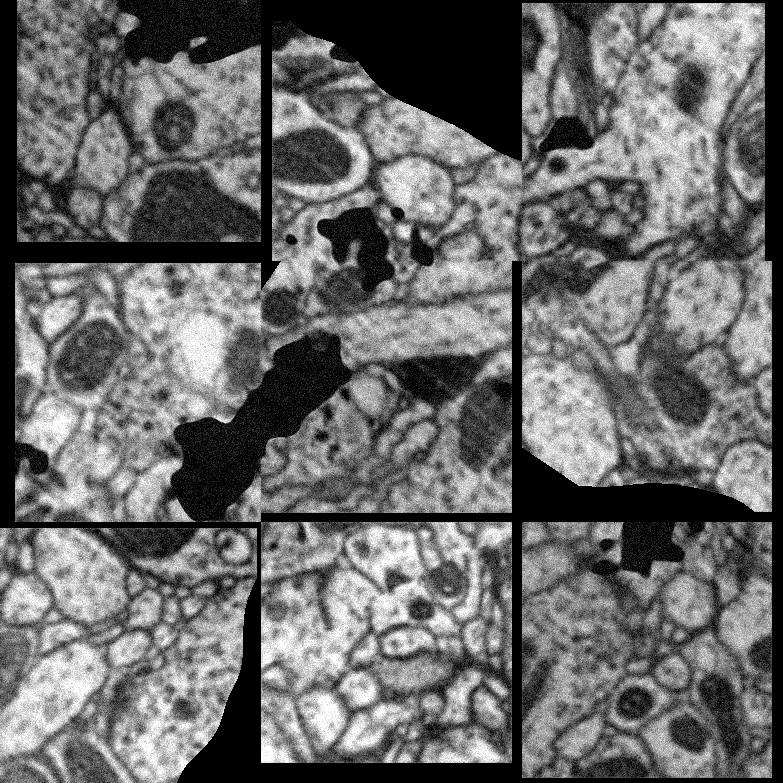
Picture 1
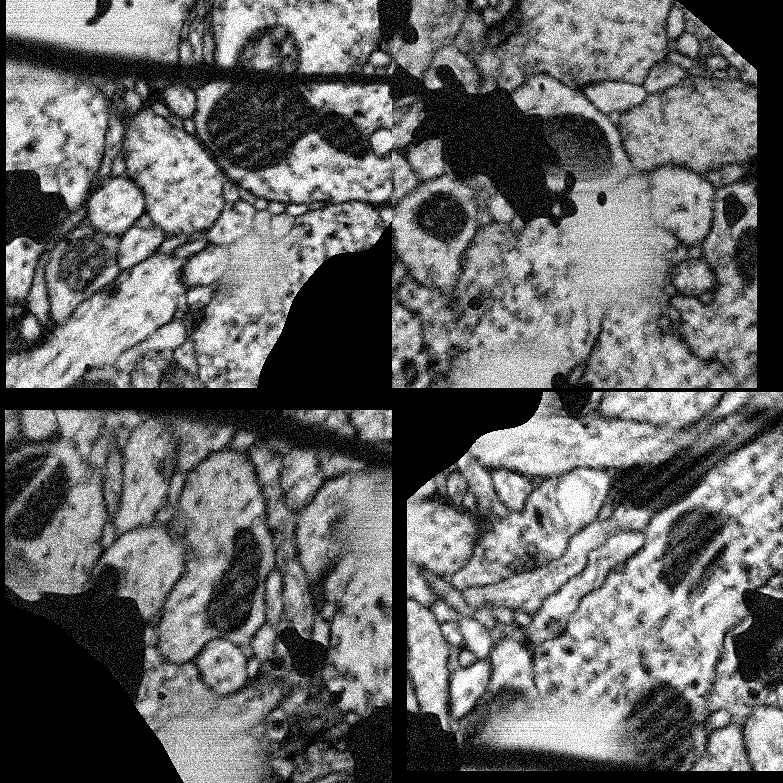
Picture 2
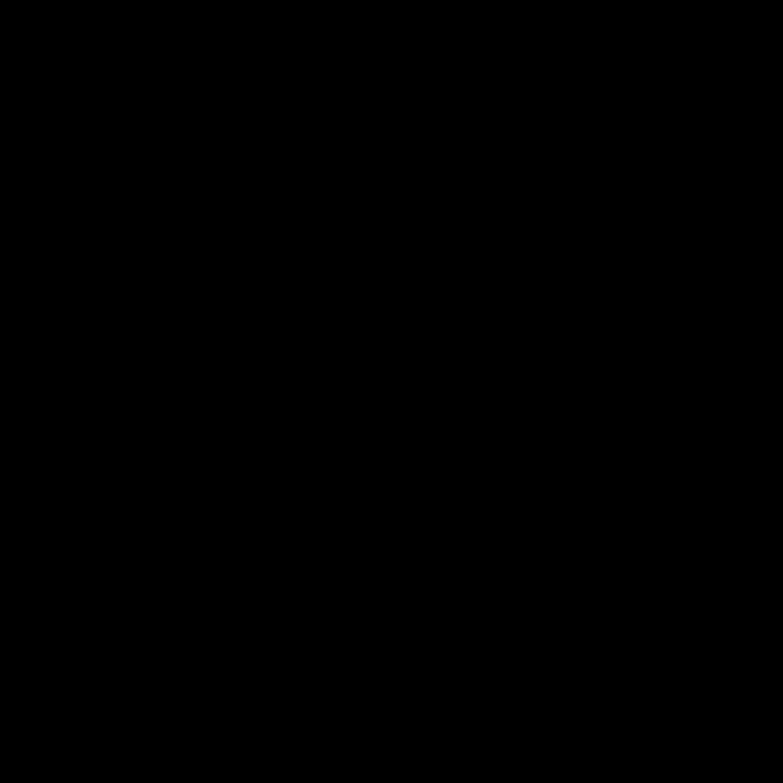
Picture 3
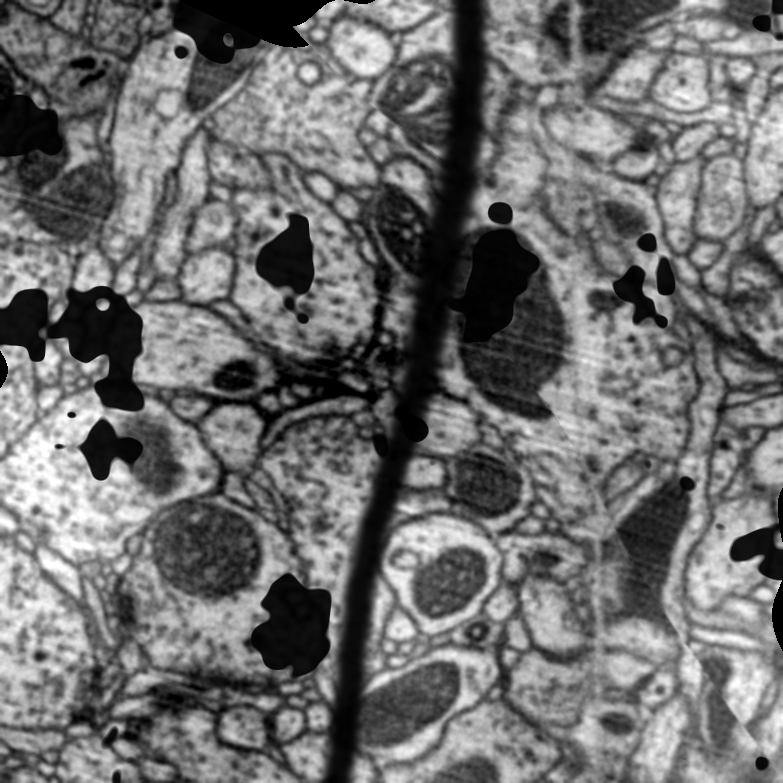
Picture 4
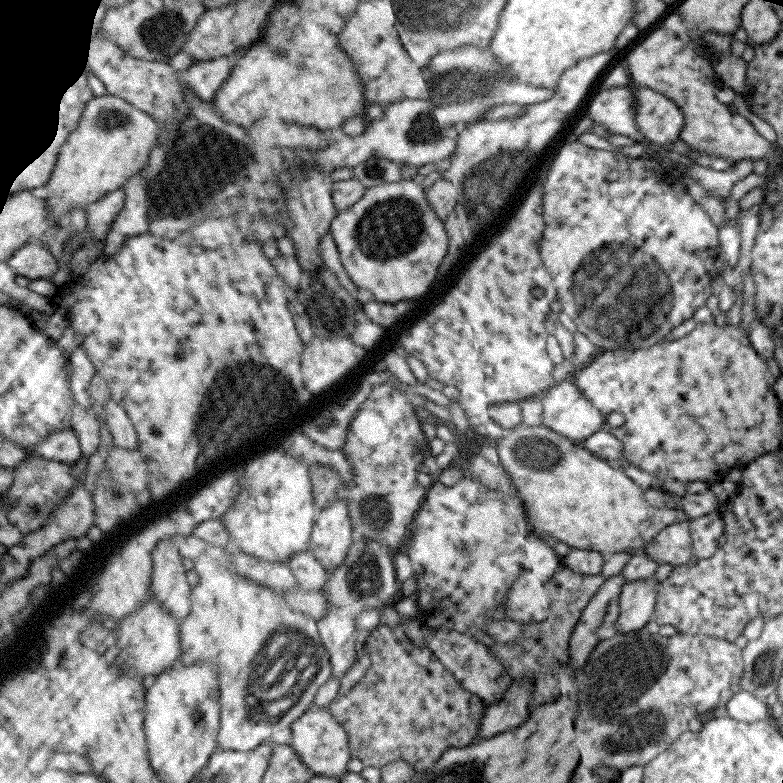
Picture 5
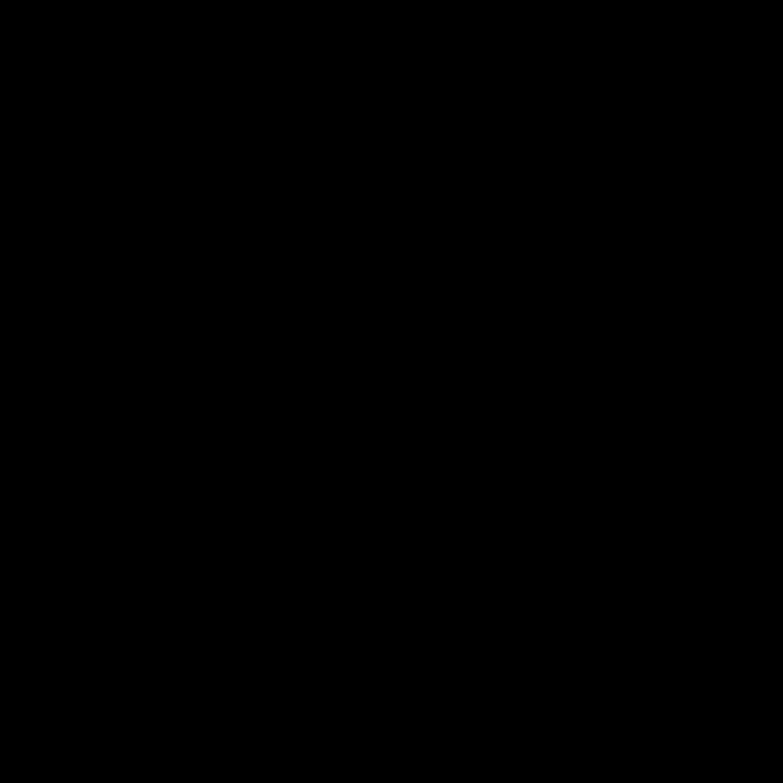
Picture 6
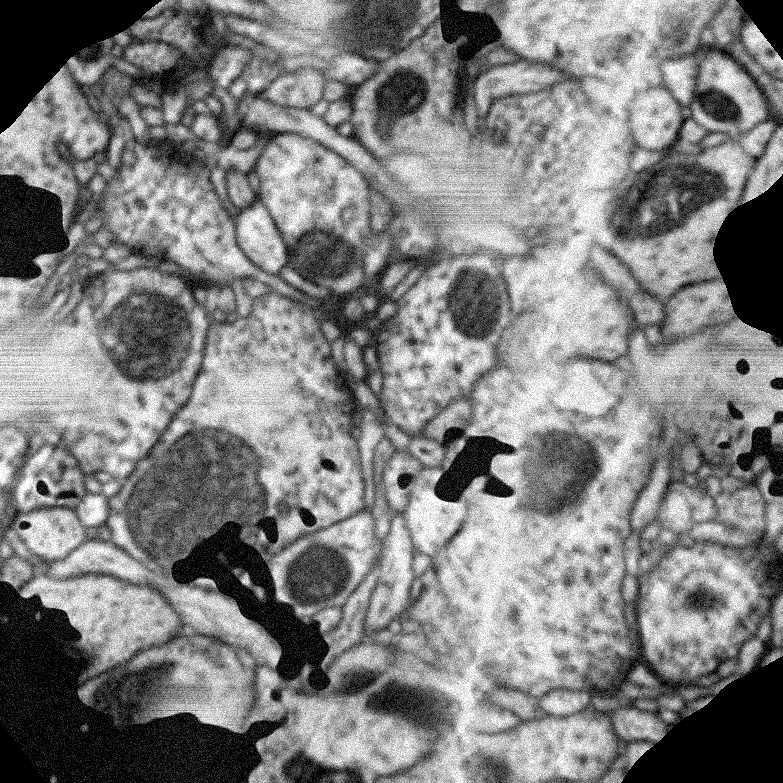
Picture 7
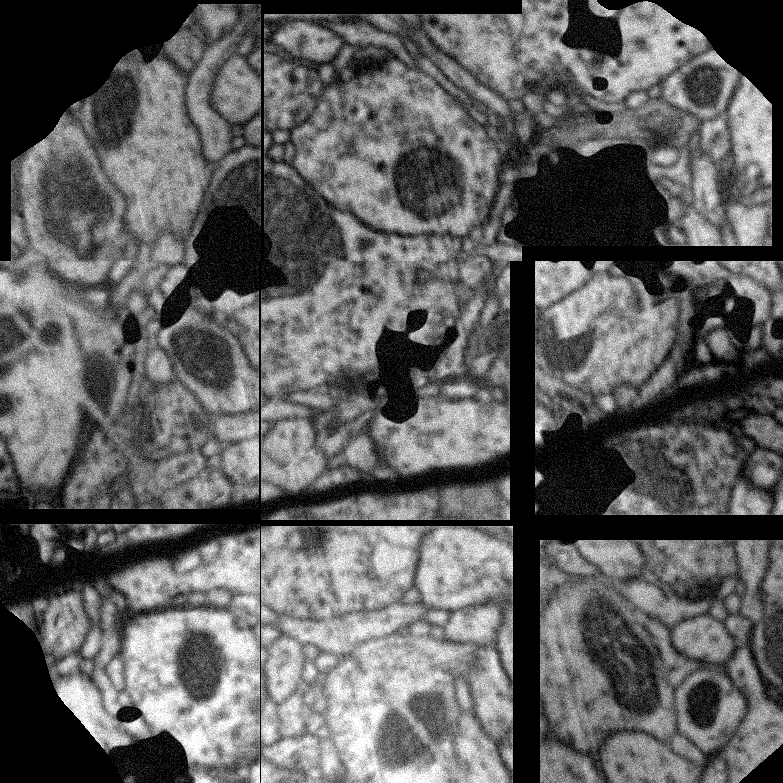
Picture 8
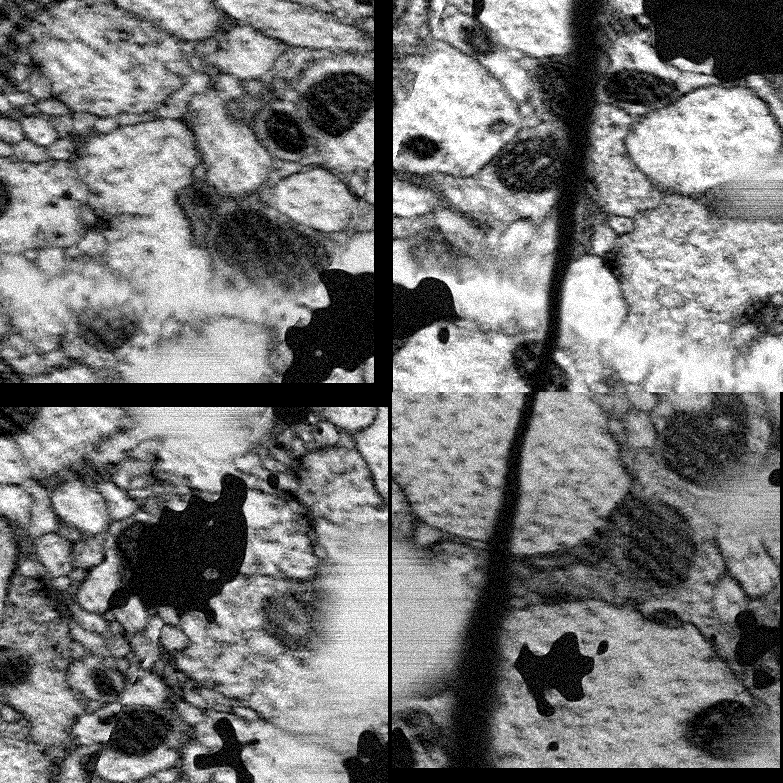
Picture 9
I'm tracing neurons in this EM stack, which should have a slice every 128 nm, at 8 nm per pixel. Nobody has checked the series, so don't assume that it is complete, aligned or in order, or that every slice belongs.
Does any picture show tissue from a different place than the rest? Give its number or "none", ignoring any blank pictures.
9

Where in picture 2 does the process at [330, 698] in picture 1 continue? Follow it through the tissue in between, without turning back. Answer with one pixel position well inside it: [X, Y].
[301, 477]

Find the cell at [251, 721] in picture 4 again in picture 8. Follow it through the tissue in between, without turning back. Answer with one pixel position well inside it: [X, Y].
[307, 39]

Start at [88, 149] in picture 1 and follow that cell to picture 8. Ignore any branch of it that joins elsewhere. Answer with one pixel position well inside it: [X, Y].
[549, 277]

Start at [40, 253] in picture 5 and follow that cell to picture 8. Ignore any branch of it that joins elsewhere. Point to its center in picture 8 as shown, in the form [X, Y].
[63, 626]

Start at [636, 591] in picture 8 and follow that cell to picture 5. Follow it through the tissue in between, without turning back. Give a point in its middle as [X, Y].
[366, 580]

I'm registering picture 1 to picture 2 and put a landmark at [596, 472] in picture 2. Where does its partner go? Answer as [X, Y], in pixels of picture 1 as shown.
[391, 367]

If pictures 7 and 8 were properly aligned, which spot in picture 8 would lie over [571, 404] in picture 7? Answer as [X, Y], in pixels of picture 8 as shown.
[378, 541]

